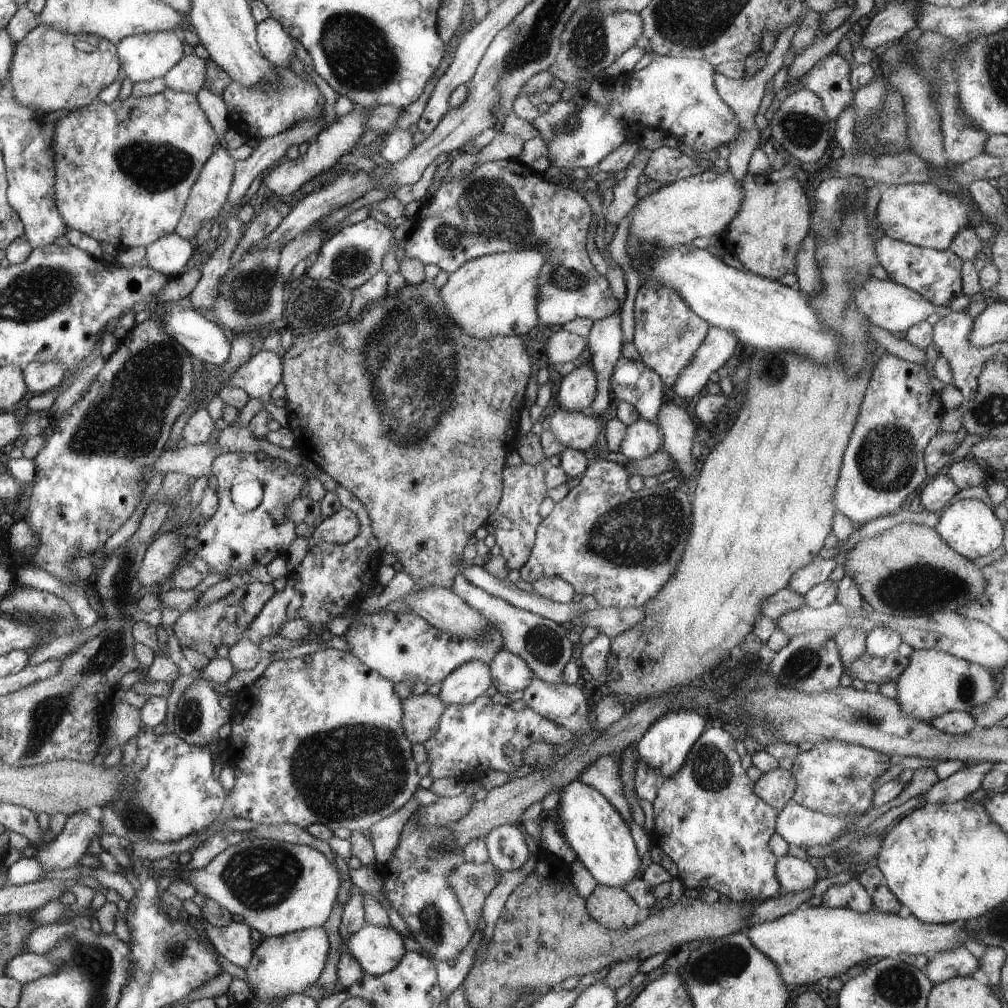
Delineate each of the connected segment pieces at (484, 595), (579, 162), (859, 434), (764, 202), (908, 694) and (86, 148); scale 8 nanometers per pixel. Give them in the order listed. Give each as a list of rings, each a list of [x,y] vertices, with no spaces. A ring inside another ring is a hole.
[[[461,572],[454,579],[451,590],[472,608],[481,612],[496,629],[500,629],[504,637],[504,648],[522,658],[531,668],[534,677],[551,685],[564,683],[563,672],[574,650],[570,641],[572,633],[567,625],[560,625],[530,611],[513,607],[509,602],[492,596],[479,586],[472,584],[465,576],[462,576]]]
[[[656,55],[655,58],[651,60],[650,64],[648,64],[648,66],[638,72],[628,71],[626,74],[620,75],[619,77],[602,79],[604,86],[610,90],[610,92],[612,92],[609,112],[605,112],[602,108],[600,108],[599,105],[597,106],[592,99],[590,102],[588,102],[588,104],[584,104],[582,108],[581,106],[574,104],[573,101],[560,100],[555,104],[543,108],[541,114],[535,118],[531,124],[536,130],[540,132],[542,136],[541,140],[544,140],[543,142],[545,142],[549,148],[549,162],[559,168],[564,167],[572,170],[581,170],[586,168],[589,169],[598,165],[602,159],[608,156],[608,154],[611,152],[614,152],[619,146],[622,146],[624,142],[637,142],[638,138],[640,138],[640,134],[642,134],[642,131],[646,127],[659,128],[661,131],[674,134],[678,140],[681,140],[681,142],[686,144],[686,146],[690,146],[690,148],[692,148],[696,154],[706,152],[708,150],[717,150],[718,146],[722,146],[722,144],[724,144],[724,146],[728,146],[731,142],[734,142],[736,139],[738,139],[739,135],[741,134],[741,126],[739,125],[737,114],[733,111],[733,108],[730,108],[730,106],[726,104],[726,101],[722,100],[722,97],[718,94],[717,88],[715,87],[715,73],[715,66],[711,62],[708,62],[706,59],[696,60],[692,58],[687,59],[682,57],[676,58],[666,55]],[[571,117],[575,119],[575,124],[570,124],[570,126],[568,126],[566,124]],[[561,125],[566,125],[565,129],[558,132],[557,127],[560,127]]]
[[[886,354],[873,366],[872,376],[863,396],[853,433],[846,447],[833,501],[836,512],[846,515],[858,527],[880,516],[897,513],[914,490],[920,489],[930,476],[924,464],[924,451],[930,439],[939,432],[945,406],[932,389],[924,365],[917,365]]]
[[[746,173],[741,180],[743,201],[734,220],[724,230],[724,239],[734,242],[734,252],[744,269],[755,275],[778,281],[796,268],[796,255],[802,241],[812,233],[808,198],[795,177],[758,186],[755,176]]]
[[[913,649],[907,656],[909,663],[895,682],[901,711],[919,721],[931,723],[933,718],[952,711],[972,712],[974,707],[984,708],[987,700],[997,695],[1000,680],[978,663],[959,659],[934,649]]]
[[[164,89],[164,92],[145,97],[128,96],[123,101],[116,99],[110,105],[99,100],[93,100],[85,107],[80,107],[68,116],[56,120],[57,134],[53,136],[53,148],[56,155],[53,156],[53,164],[56,166],[56,197],[57,207],[60,209],[61,216],[69,228],[75,228],[97,240],[98,242],[108,242],[112,244],[118,252],[132,246],[145,246],[152,244],[155,240],[175,232],[177,224],[184,216],[185,204],[189,200],[193,184],[197,182],[201,168],[213,156],[214,151],[220,141],[216,132],[202,108],[200,108],[198,99],[194,93],[183,93],[172,89]]]

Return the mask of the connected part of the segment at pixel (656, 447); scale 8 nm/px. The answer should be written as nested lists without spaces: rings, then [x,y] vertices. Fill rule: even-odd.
[[[641,417],[628,426],[620,452],[628,459],[642,460],[662,449],[662,433],[655,422]]]

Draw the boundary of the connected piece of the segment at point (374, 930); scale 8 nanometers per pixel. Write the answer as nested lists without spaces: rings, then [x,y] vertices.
[[[368,924],[348,939],[347,950],[361,964],[365,974],[372,976],[393,971],[406,954],[401,933]]]

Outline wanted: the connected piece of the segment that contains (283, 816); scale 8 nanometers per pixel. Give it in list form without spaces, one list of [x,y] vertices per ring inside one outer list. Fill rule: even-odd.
[[[326,648],[298,658],[267,662],[266,669],[255,684],[238,692],[229,720],[231,734],[228,738],[230,748],[227,749],[227,764],[235,774],[235,786],[229,798],[232,812],[236,817],[248,818],[259,825],[288,823],[305,829],[309,824],[320,823],[333,830],[348,828],[351,831],[369,829],[378,820],[389,817],[404,806],[420,787],[420,776],[412,758],[413,750],[410,750],[413,746],[402,730],[402,707],[401,698],[396,694],[395,683],[365,665],[353,653]]]

